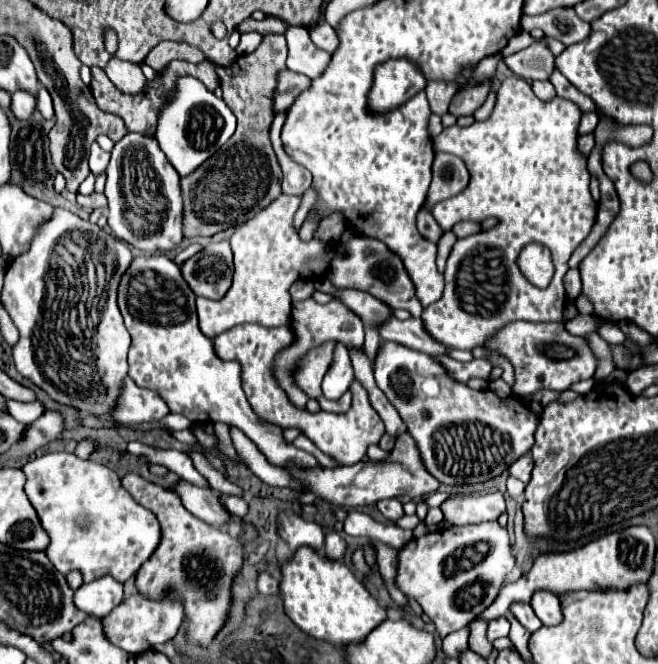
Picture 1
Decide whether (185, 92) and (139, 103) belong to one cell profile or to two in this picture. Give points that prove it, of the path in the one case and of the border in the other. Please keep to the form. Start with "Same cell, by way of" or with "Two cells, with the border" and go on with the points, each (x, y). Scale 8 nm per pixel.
Two cells, with the border (155, 137), (161, 108), (172, 100), (172, 95), (174, 95), (174, 89), (179, 78), (192, 76), (200, 80), (207, 87), (207, 90), (214, 92)

